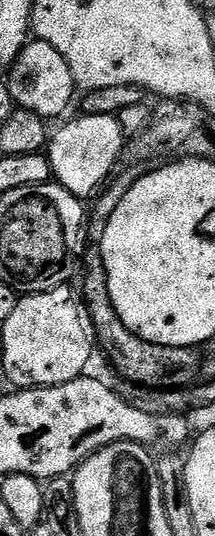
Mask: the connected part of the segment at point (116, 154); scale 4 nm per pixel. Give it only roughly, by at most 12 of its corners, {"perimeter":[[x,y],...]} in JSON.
{"perimeter":[[81,114],[52,133],[52,179],[92,197],[127,137],[116,116]]}

